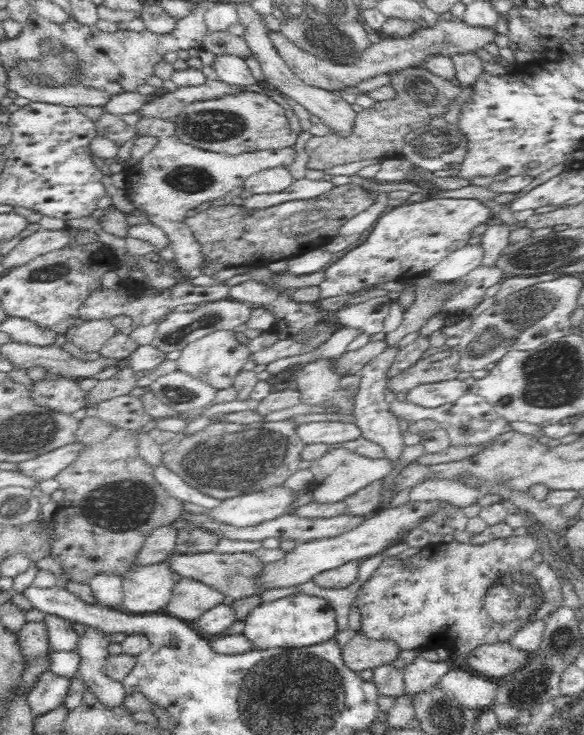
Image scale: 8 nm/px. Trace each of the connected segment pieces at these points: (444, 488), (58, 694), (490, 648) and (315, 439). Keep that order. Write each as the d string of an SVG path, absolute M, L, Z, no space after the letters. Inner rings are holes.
M426 480L416 484L409 490L409 500L448 502L457 507L466 507L474 504L484 494L481 490L469 487L457 480Z
M50 670L44 672L36 682L36 687L26 696L29 708L34 714L46 714L64 705L70 678L60 676Z
M506 641L475 648L466 658L466 664L476 675L489 676L491 679L502 678L521 669L531 656L532 653L518 649Z
M320 421L297 426L297 434L306 444L340 444L361 436L361 430L353 423Z

